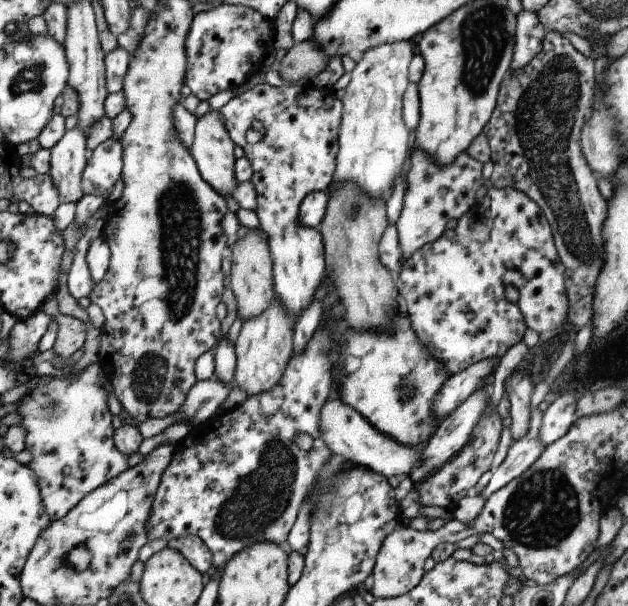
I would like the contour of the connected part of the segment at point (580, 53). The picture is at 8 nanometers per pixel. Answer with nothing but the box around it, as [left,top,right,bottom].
[481,31,607,328]

